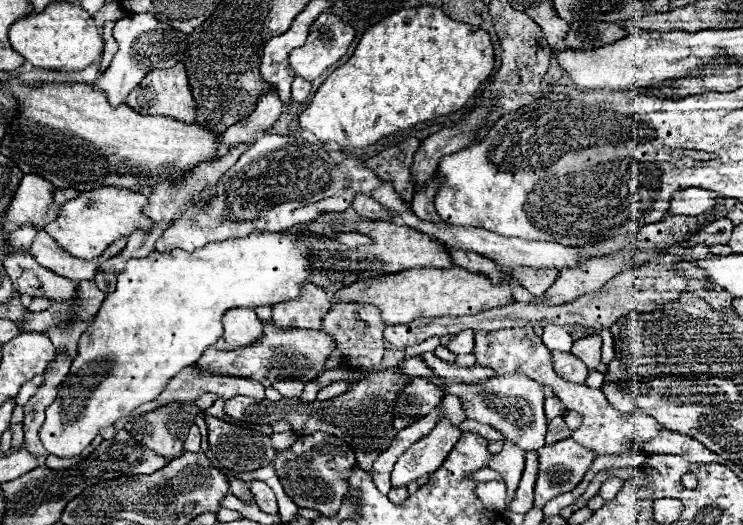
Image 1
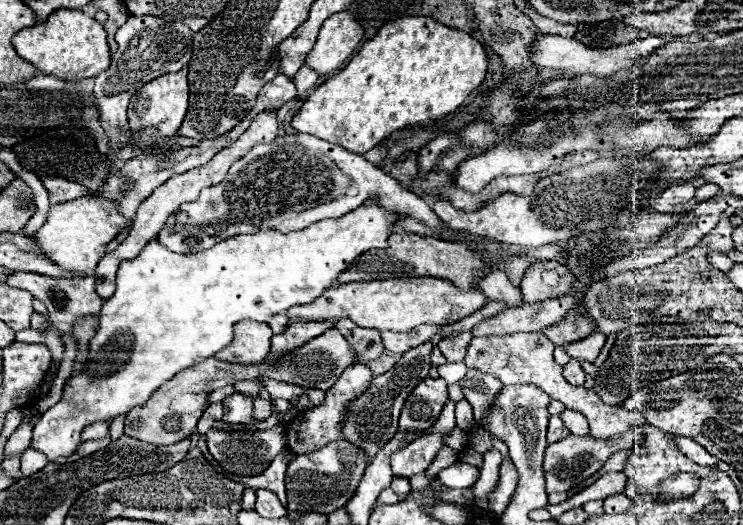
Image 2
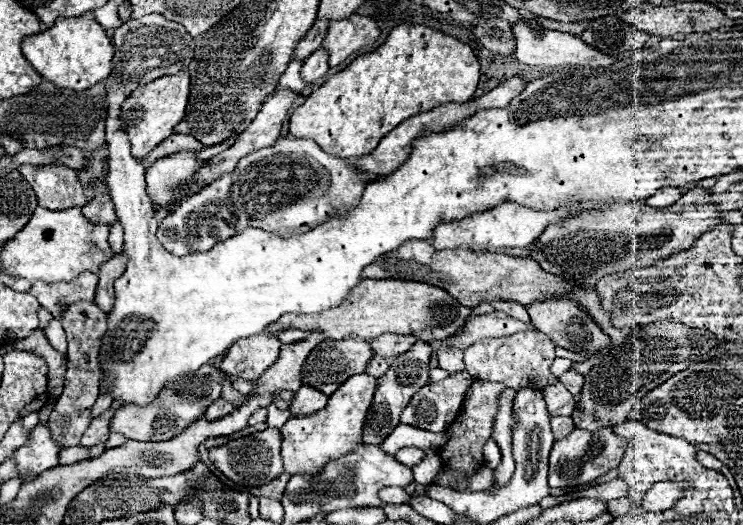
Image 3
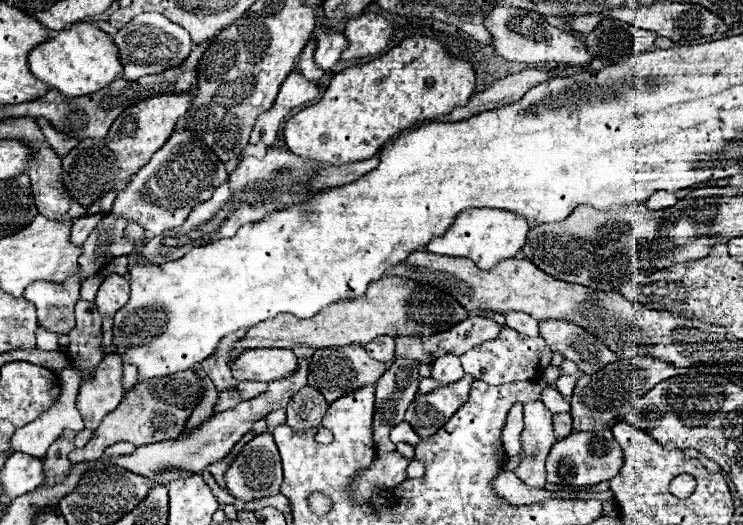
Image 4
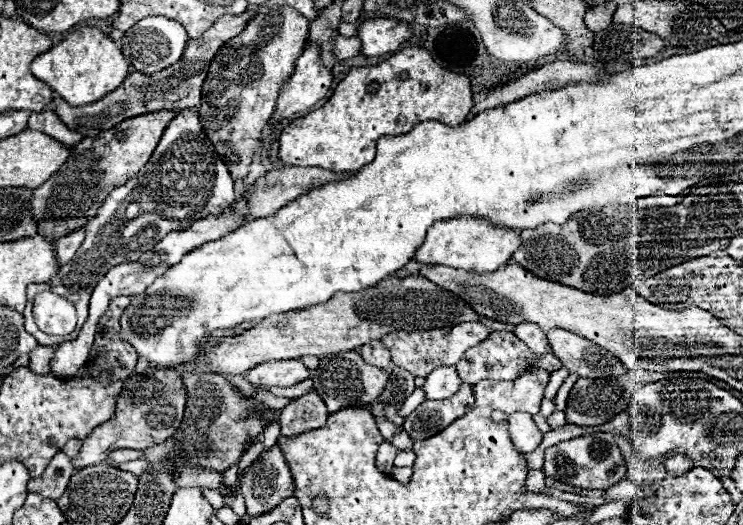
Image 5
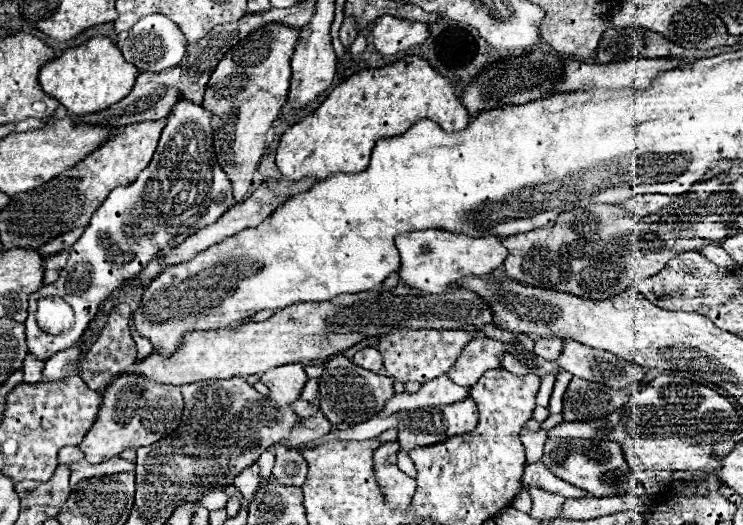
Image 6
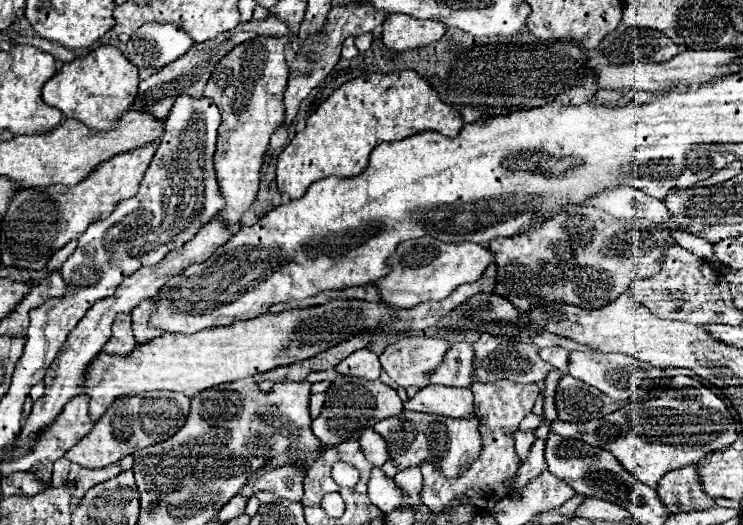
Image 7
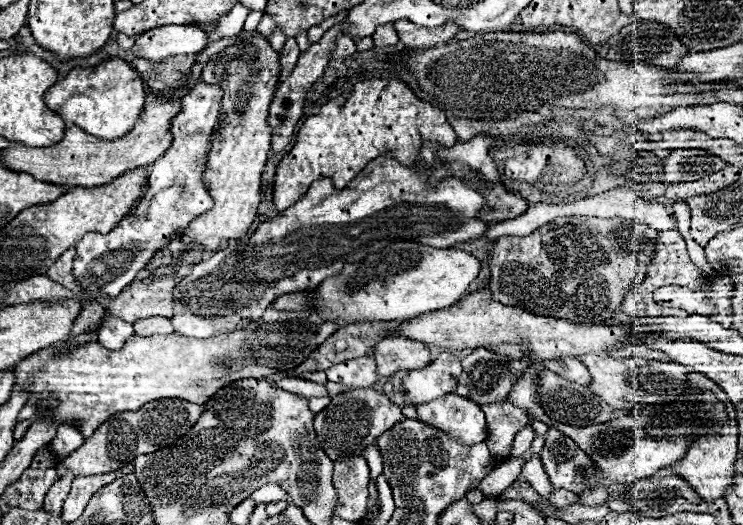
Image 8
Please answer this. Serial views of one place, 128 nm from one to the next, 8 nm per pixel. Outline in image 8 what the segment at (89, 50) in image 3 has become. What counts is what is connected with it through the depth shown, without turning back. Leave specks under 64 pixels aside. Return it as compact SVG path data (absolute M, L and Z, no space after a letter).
M110 56L90 68L74 68L62 80L58 80L46 92L46 106L64 118L68 126L76 124L84 132L114 140L130 132L144 108L144 84L142 78L118 56Z

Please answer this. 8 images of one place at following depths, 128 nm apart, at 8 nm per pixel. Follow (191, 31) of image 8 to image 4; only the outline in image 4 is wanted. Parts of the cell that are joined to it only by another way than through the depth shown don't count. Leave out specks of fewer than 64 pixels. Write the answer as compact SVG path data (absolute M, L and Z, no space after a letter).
M144 12L140 16L132 18L132 22L128 22L128 26L122 26L118 30L118 34L114 36L114 44L120 50L120 62L124 66L122 78L130 80L130 82L134 82L136 78L142 78L146 74L160 74L164 70L176 68L192 52L190 34L182 26L176 26L174 22L170 22L166 16L162 16L158 12Z

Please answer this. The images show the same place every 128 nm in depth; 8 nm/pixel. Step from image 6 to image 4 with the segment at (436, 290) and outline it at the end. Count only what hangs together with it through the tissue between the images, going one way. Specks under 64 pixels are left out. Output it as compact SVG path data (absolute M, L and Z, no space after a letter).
M484 208L480 212L462 212L456 216L454 224L444 232L444 236L434 238L426 246L426 250L442 256L470 258L478 268L490 270L492 266L496 266L496 262L504 258L512 258L520 252L520 248L526 244L528 230L530 230L530 222L524 216L512 214L508 210Z

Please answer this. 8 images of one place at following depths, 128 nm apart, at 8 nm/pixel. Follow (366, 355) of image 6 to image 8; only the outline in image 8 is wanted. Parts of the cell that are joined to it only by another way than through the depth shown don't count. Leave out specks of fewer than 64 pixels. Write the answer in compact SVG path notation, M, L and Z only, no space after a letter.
M360 356L352 360L344 360L330 370L326 370L330 382L338 382L344 386L372 386L378 380L376 360L374 356Z

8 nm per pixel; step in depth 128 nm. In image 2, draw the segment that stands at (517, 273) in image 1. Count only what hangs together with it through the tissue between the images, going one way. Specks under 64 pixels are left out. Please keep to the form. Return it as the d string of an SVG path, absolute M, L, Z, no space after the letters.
M552 260L536 262L526 270L522 278L522 296L524 302L542 302L548 298L568 294L570 288L580 288L582 284L572 276L572 272Z

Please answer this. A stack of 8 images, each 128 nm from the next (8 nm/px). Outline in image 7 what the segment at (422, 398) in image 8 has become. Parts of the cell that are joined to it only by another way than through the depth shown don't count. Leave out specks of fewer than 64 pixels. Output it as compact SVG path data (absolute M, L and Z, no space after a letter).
M456 342L440 368L430 376L430 384L468 388L474 378L474 344Z

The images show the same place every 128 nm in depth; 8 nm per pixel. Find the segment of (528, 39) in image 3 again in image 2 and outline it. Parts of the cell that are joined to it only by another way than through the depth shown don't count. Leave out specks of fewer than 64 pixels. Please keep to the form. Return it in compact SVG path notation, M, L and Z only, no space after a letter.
M538 34L536 42L534 42L534 50L532 50L532 60L538 66L544 68L554 68L560 72L570 72L570 78L578 78L582 74L592 74L598 78L608 78L624 68L634 68L636 62L644 56L650 56L652 52L656 52L658 48L666 46L668 40L660 38L660 36L648 36L648 38L636 38L636 42L630 44L620 44L620 46L612 46L608 50L592 50L588 46L584 46L582 42L576 42L574 38L562 38L562 36L552 36L552 34Z

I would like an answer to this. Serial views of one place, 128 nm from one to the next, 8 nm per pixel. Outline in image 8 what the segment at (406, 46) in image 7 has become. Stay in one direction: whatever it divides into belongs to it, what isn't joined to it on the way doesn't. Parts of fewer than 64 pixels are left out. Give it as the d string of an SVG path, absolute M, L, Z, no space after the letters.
M394 22L394 28L398 32L398 38L404 46L408 48L434 48L434 46L444 46L446 40L454 38L458 32L456 24L444 24L436 28L426 28L426 26L416 26L412 22Z

